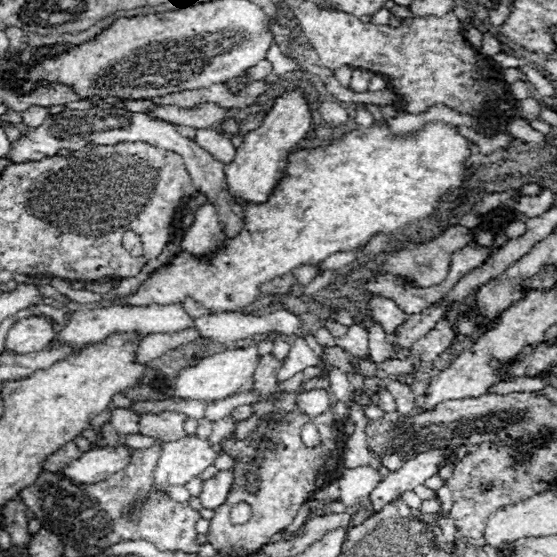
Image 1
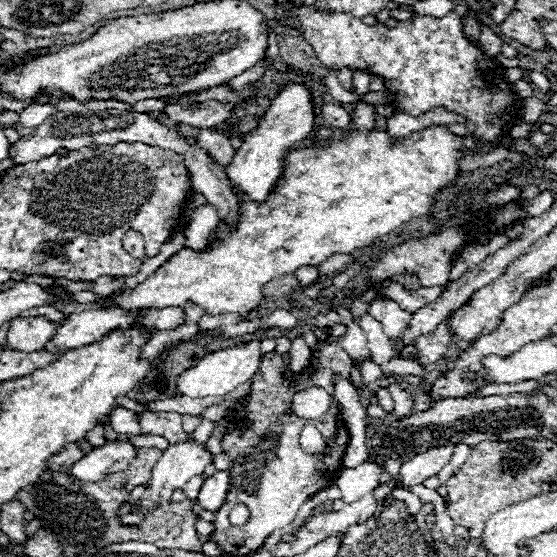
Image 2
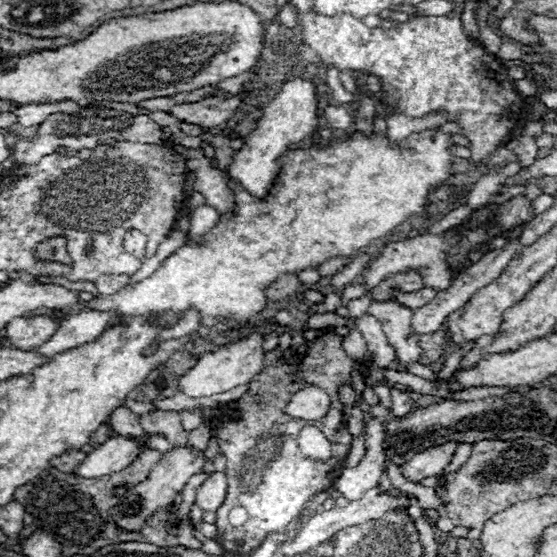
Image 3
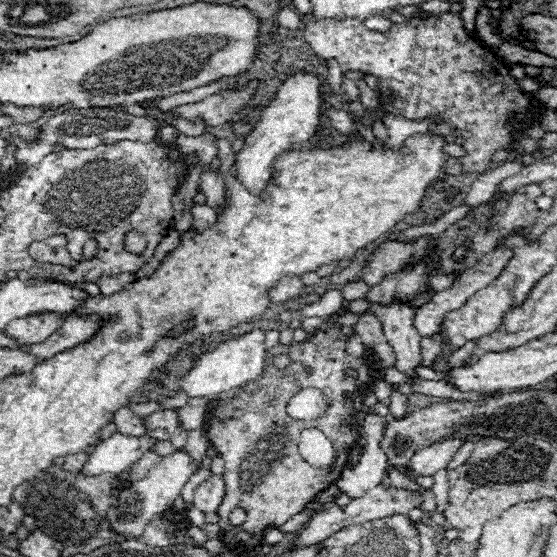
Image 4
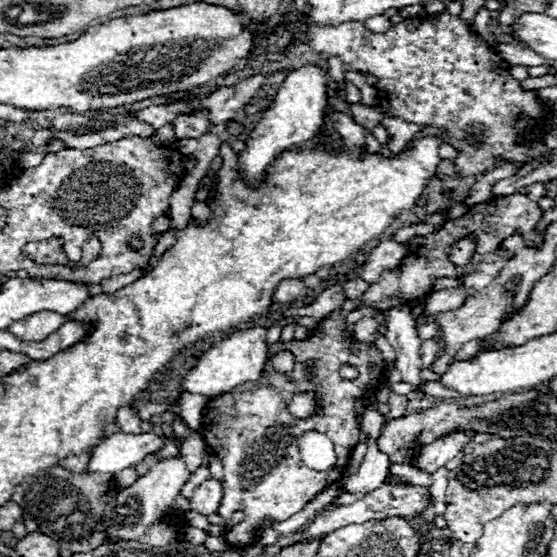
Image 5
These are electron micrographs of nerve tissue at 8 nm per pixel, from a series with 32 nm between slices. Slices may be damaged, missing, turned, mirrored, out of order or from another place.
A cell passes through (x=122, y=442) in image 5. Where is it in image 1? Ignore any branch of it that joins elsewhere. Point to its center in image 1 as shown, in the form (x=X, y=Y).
(x=96, y=464)

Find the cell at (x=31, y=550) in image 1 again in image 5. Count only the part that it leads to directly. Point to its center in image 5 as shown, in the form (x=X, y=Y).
(x=37, y=548)

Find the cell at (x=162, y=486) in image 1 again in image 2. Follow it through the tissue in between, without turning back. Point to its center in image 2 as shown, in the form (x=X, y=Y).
(x=181, y=462)

